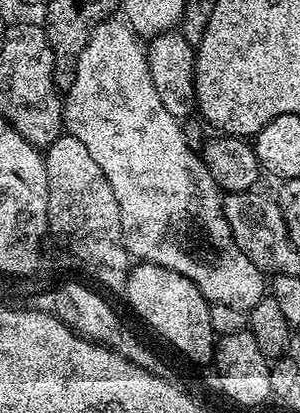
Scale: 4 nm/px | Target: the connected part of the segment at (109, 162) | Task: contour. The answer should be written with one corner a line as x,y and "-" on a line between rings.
108,18
96,24
87,45
81,50
77,78
73,78
73,86
63,102
66,131
85,145
93,162
101,166
101,174
109,178
109,186
113,186
121,210
123,243
130,255
132,252
139,256
135,258
142,258
146,263
160,264
169,270
177,270
177,274
185,274
211,304
224,303
250,310
265,295
264,273
237,246
223,213
221,190
203,165
200,153
191,152
179,125
182,123
161,106
161,98
157,98
157,90
153,90
153,78
149,78
140,37
122,19
115,19

